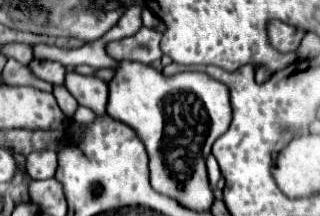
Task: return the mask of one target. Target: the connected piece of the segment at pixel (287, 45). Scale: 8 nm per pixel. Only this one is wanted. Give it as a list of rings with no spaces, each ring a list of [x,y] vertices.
[[[279,20],[268,21],[268,41],[280,53],[296,51],[304,33]]]

